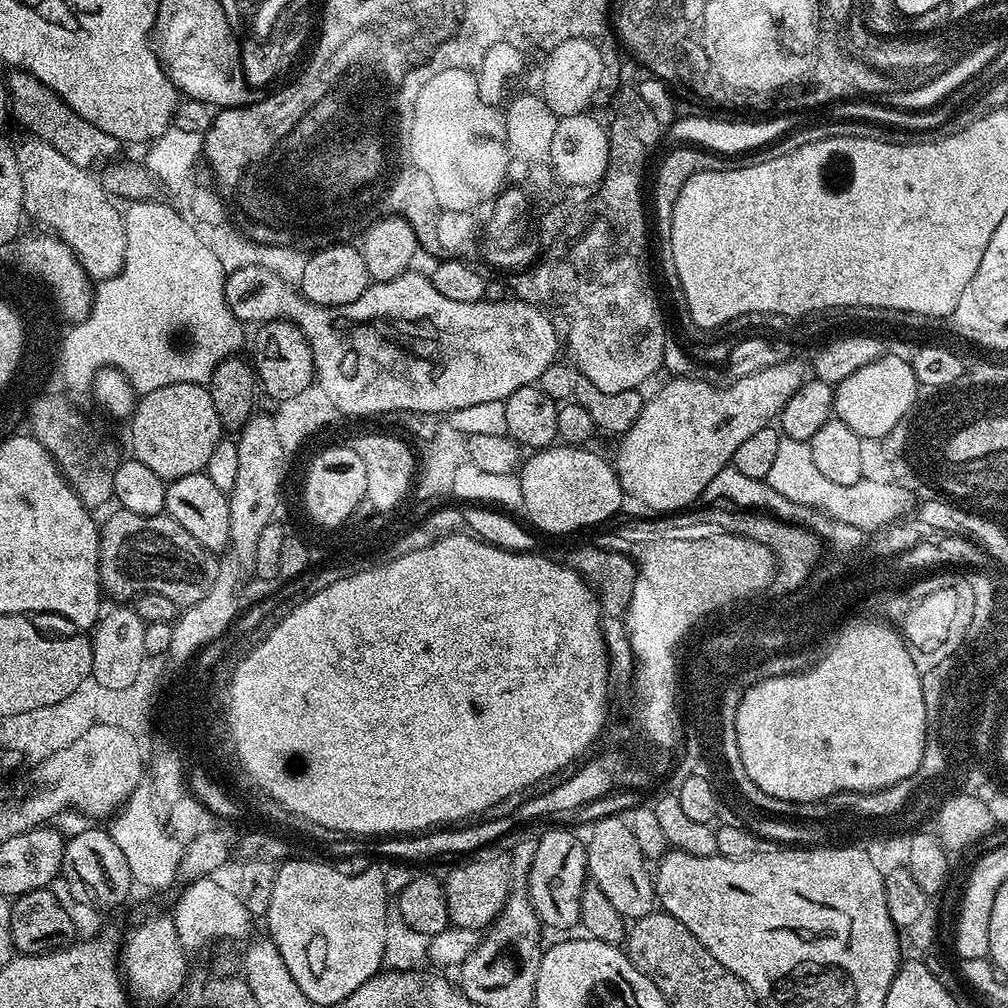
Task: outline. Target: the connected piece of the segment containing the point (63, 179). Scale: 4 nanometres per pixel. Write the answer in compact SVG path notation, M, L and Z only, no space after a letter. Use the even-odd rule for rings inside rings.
M31 134L15 145L16 161L22 174L24 211L41 220L47 231L57 236L79 258L93 281L114 278L126 262L126 226L117 201L89 169L74 166L66 154L58 154L50 142Z

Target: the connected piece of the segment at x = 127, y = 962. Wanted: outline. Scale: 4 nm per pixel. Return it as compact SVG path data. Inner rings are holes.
M152 914L142 919L122 946L122 970L129 993L152 1006L167 1005L187 980L186 959L185 950L178 942L175 919L171 915Z

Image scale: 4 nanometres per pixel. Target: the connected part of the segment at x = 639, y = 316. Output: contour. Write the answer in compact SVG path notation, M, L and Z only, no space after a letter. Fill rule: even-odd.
M624 182L610 184L608 190L608 184L597 183L592 193L591 210L587 215L585 228L580 232L584 240L568 256L568 266L566 260L546 262L544 257L540 272L532 272L532 276L522 276L522 279L516 280L516 293L532 296L534 288L542 298L548 292L556 290L564 294L568 302L566 316L555 316L552 320L556 337L560 339L563 351L568 351L567 359L574 365L575 371L590 378L590 382L594 382L598 390L606 390L606 394L643 389L643 384L659 368L665 367L664 347L670 338L670 332L664 329L664 312L660 309L660 300L656 297L656 288L648 273L648 228L650 232L649 221L644 215L643 189L636 184Z

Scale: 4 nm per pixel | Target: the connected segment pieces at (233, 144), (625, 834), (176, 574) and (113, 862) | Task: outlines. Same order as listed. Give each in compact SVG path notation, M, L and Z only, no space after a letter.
M295 79L288 82L285 88L270 93L265 100L259 100L243 108L222 108L217 111L210 130L202 137L202 156L203 159L205 156L213 177L232 176L232 172L236 172L236 168L240 168L240 164L252 156L248 148L260 148L260 152L264 152L264 148L272 145L281 133L288 131L293 120L304 112L304 108L308 108L308 104L312 104L312 96L308 96L308 92L300 92L300 83Z
M604 816L592 828L592 833L586 836L586 847L588 849L588 874L590 880L595 883L604 894L606 899L618 910L618 914L624 916L629 921L642 918L650 914L657 907L658 897L654 876L650 868L649 861L644 859L644 855L638 850L638 842L634 842L634 834L630 834L630 826L627 819L616 816Z
M116 510L99 530L100 587L107 595L117 596L117 601L131 601L141 592L157 592L166 594L177 606L187 606L206 598L214 586L217 557L186 534L170 515L143 516Z
M107 827L84 828L69 835L64 841L64 861L60 870L75 900L99 910L118 907L134 891L130 866Z

